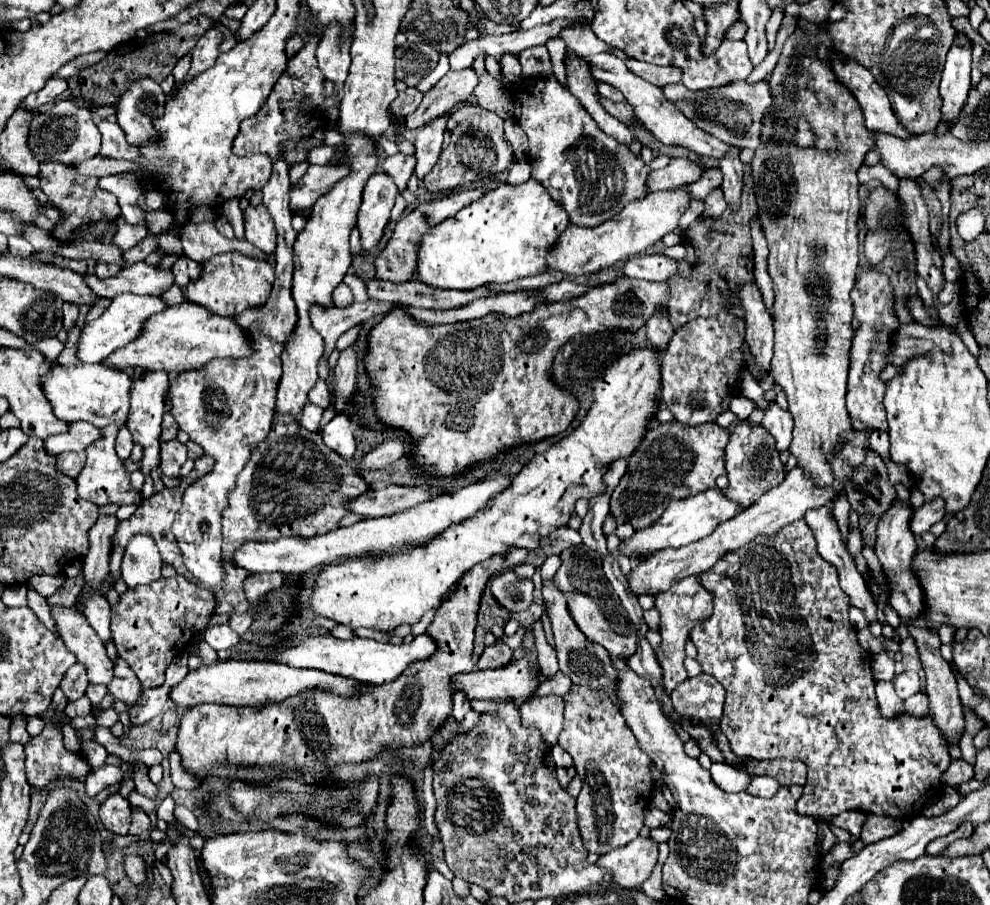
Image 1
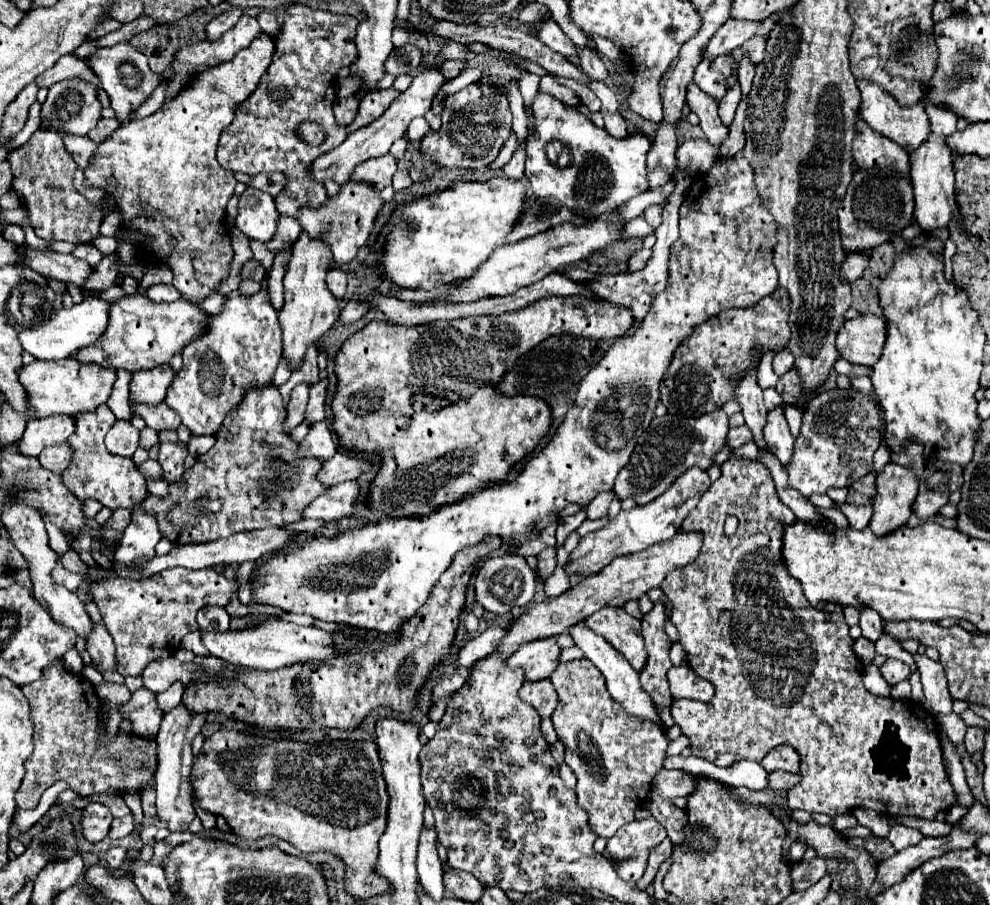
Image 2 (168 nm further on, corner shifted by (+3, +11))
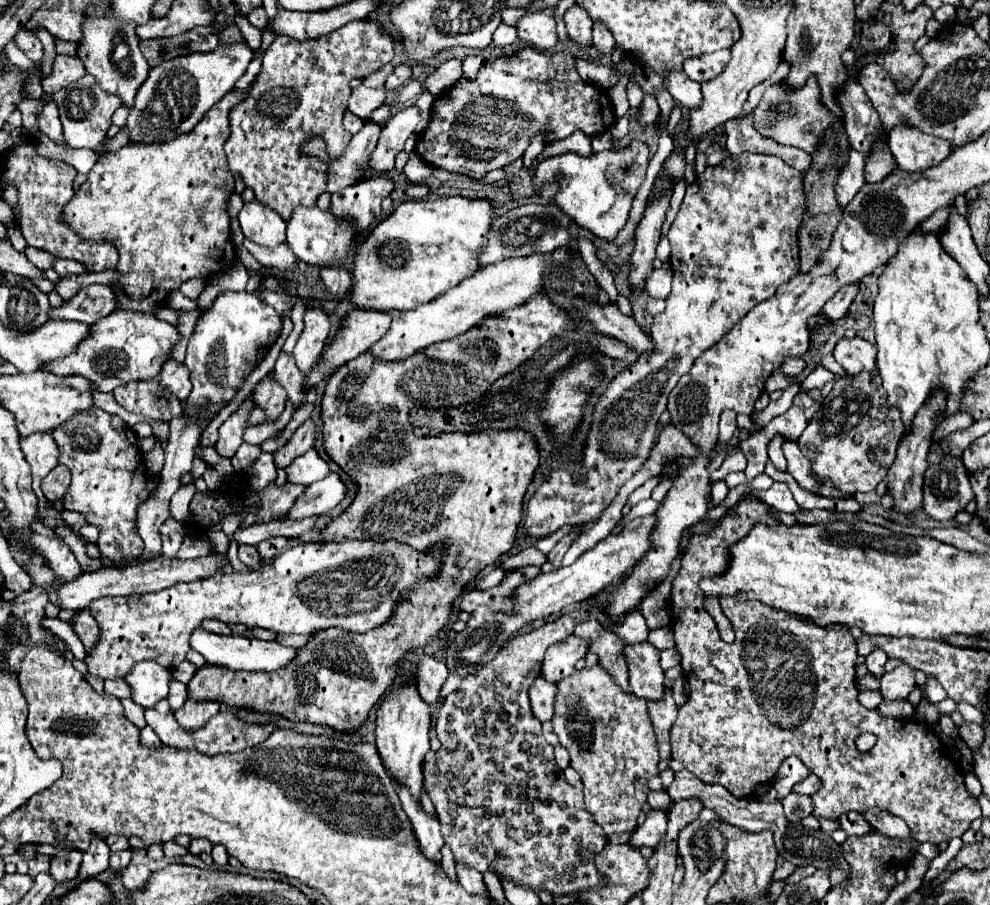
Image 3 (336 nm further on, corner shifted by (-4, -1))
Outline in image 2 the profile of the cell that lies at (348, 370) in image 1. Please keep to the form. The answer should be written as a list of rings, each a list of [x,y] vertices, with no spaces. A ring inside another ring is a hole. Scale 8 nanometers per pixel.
[[[321,381],[315,385],[315,389],[309,395],[309,405],[307,405],[307,421],[315,423],[325,419],[325,399],[327,399],[327,381]]]

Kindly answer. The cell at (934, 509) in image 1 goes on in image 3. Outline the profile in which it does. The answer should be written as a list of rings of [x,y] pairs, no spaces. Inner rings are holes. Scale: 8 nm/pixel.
[[[946,455],[924,473],[924,511],[936,521],[950,521],[974,499],[968,471],[960,457]]]

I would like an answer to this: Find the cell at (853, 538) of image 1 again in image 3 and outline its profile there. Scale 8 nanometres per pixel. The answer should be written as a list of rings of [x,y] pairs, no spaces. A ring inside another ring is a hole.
[[[774,483],[770,489],[766,491],[750,491],[748,493],[752,499],[758,499],[758,501],[764,501],[768,507],[774,507],[778,511],[784,511],[784,513],[796,513],[800,511],[800,507],[796,505],[790,489],[786,483]]]

